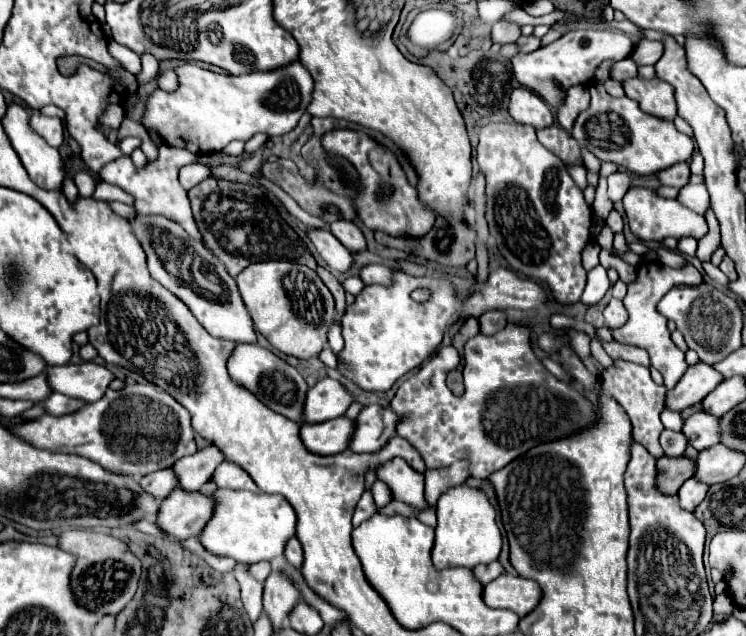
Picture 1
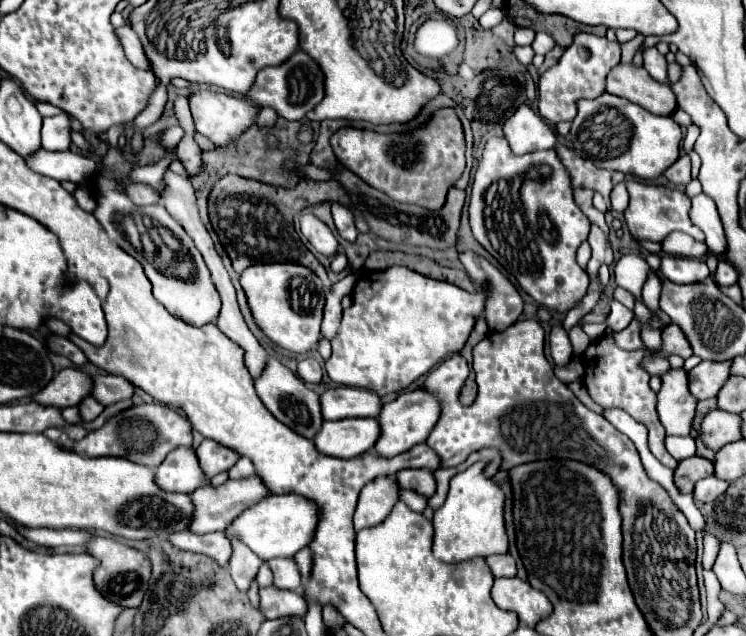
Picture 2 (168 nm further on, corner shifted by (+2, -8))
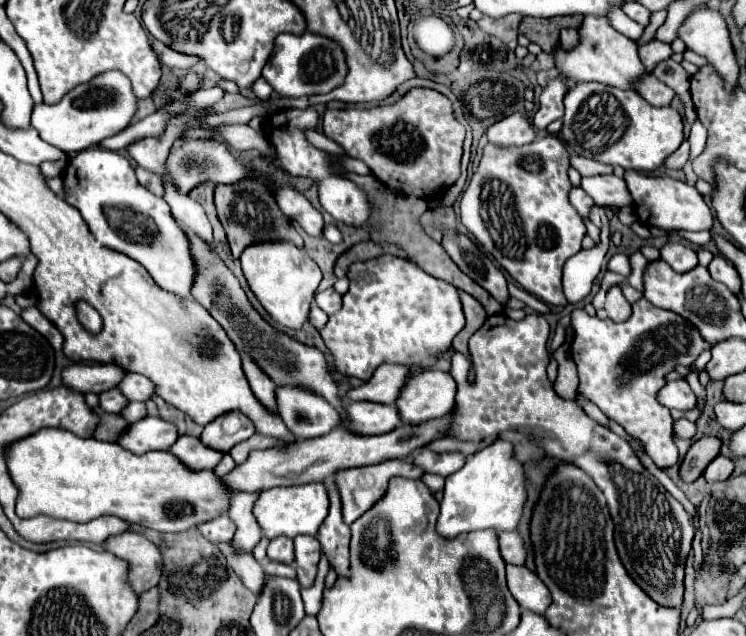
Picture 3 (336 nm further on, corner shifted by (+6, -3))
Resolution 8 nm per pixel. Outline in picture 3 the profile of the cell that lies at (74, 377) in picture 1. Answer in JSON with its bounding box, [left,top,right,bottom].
[119,373,157,401]

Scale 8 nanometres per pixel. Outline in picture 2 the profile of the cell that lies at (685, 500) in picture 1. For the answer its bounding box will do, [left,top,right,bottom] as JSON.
[693,476,729,502]

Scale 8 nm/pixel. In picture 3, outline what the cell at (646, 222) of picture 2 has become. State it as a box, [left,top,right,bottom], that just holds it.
[625,169,713,231]

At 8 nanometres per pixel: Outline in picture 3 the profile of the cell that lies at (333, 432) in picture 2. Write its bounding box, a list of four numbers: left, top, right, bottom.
[345,401,401,435]

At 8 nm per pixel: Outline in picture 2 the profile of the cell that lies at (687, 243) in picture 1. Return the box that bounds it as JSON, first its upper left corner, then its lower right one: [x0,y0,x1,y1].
[663,232,707,258]

